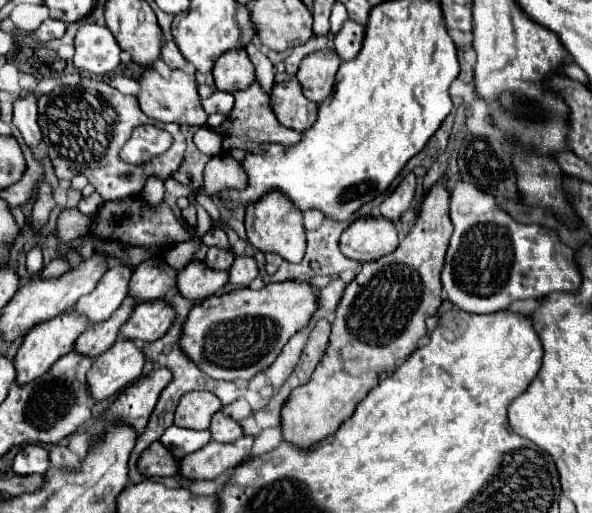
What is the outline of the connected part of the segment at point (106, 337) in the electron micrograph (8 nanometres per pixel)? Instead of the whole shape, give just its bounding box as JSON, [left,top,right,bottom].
[74,297,138,357]

